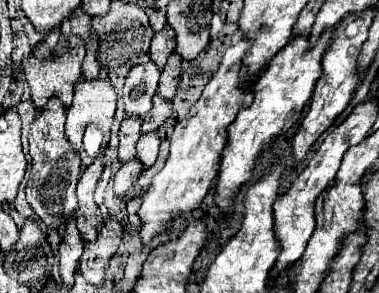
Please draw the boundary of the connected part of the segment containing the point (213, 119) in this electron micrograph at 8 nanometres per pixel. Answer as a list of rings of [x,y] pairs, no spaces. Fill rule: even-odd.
[[[247,40],[237,42],[225,52],[219,64],[219,70],[211,76],[201,98],[195,102],[189,114],[181,120],[181,124],[175,126],[175,132],[171,136],[169,158],[163,170],[151,180],[149,188],[141,196],[139,218],[143,224],[141,226],[143,246],[147,246],[153,240],[153,236],[165,232],[175,218],[197,210],[205,194],[209,192],[217,176],[221,152],[227,144],[227,126],[235,120],[237,112],[243,106],[249,106],[253,102],[253,92],[243,92],[239,88],[239,70],[241,70],[241,60],[247,50],[247,44],[251,42]]]

